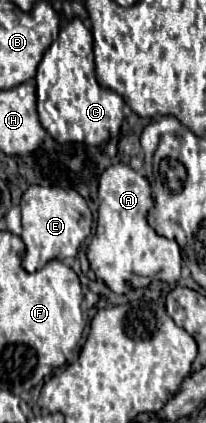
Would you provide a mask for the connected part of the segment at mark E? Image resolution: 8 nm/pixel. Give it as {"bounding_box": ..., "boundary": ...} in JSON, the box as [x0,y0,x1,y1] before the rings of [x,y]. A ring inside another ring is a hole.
{"bounding_box":[21,185,93,273],"boundary":[[[31,185],[23,193],[21,203],[21,238],[25,241],[25,257],[23,267],[27,273],[39,271],[47,261],[51,259],[67,259],[75,257],[79,251],[79,245],[89,237],[91,225],[93,225],[93,213],[85,199],[73,191],[63,187],[41,187]]]}

